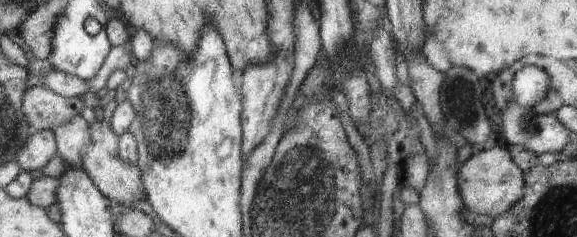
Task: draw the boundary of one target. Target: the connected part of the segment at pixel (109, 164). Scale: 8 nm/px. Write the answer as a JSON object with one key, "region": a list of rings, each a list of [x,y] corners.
{"region":[[[96,119],[90,125],[93,138],[91,146],[83,158],[83,166],[101,192],[104,192],[105,196],[111,200],[125,206],[133,206],[135,202],[145,200],[148,197],[148,192],[145,186],[144,172],[141,172],[139,165],[129,164],[129,161],[121,158],[121,137],[113,130],[112,122]]]}

